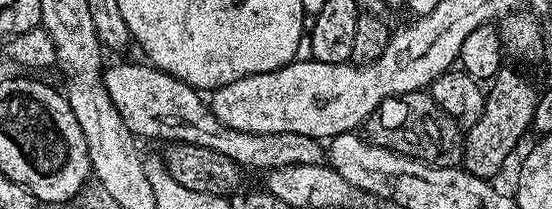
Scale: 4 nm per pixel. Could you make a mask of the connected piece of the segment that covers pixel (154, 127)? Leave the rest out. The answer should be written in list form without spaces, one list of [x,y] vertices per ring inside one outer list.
[[[116,63],[113,67],[111,64],[103,72],[102,78],[110,101],[118,113],[122,113],[122,121],[126,121],[133,135],[141,140],[164,139],[174,143],[202,145],[230,157],[230,161],[242,169],[257,167],[261,173],[286,165],[314,165],[321,162],[321,140],[298,133],[242,133],[238,129],[230,129],[222,125],[218,117],[214,117],[205,96],[196,88],[156,67],[140,63]]]

